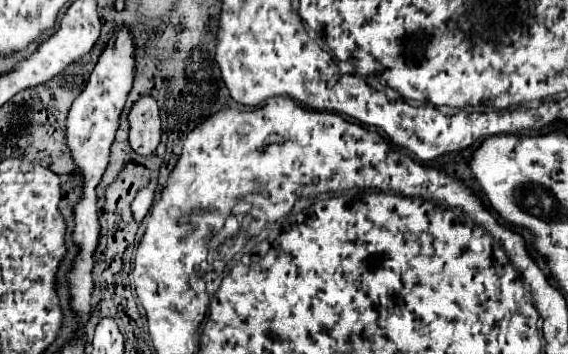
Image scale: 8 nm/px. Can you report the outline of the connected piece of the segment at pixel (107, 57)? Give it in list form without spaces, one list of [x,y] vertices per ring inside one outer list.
[[[118,29],[110,43],[106,45],[104,53],[100,55],[90,81],[86,89],[78,95],[78,99],[72,103],[72,109],[68,113],[68,135],[66,143],[72,151],[76,169],[82,175],[82,185],[84,185],[84,197],[78,201],[74,207],[74,241],[82,249],[72,273],[70,273],[70,291],[72,291],[72,307],[76,309],[78,317],[86,321],[90,317],[90,295],[92,295],[92,267],[94,259],[92,253],[98,245],[98,235],[100,235],[100,225],[98,225],[98,209],[96,209],[96,185],[100,183],[100,177],[108,165],[108,155],[110,155],[110,145],[114,141],[114,135],[118,131],[118,119],[122,113],[122,107],[126,103],[126,97],[132,89],[134,81],[134,43],[132,35],[126,29]]]

